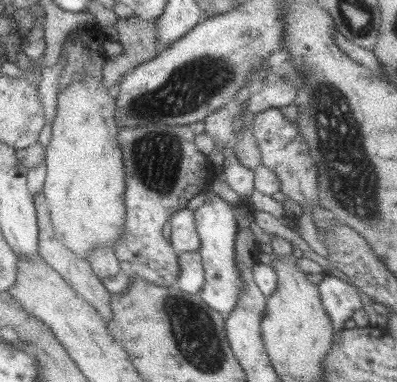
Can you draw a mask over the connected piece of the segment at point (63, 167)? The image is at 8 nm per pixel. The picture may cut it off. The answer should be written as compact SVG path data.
M89 72L73 76L73 81L58 91L57 115L52 123L53 135L46 147L47 172L42 191L48 203L55 236L65 247L85 259L97 246L113 250L114 243L123 237L126 173L118 142L119 128L115 121L115 111L115 98L104 86L103 79L94 78Z

